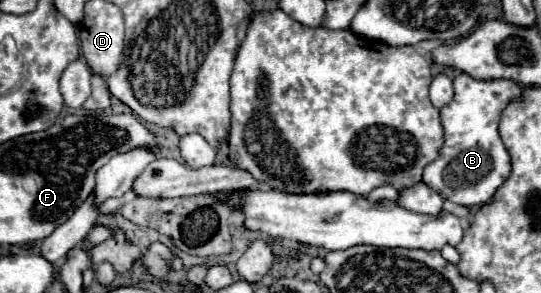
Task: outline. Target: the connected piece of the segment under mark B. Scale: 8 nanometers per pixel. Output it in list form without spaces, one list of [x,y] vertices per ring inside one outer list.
[[[461,73],[453,81],[455,97],[441,109],[443,125],[443,147],[439,157],[429,163],[423,171],[423,183],[427,183],[435,193],[453,203],[473,207],[491,201],[495,191],[505,183],[511,173],[511,157],[501,143],[497,125],[503,109],[521,99],[523,89],[507,79],[501,81],[477,81],[467,73]]]

